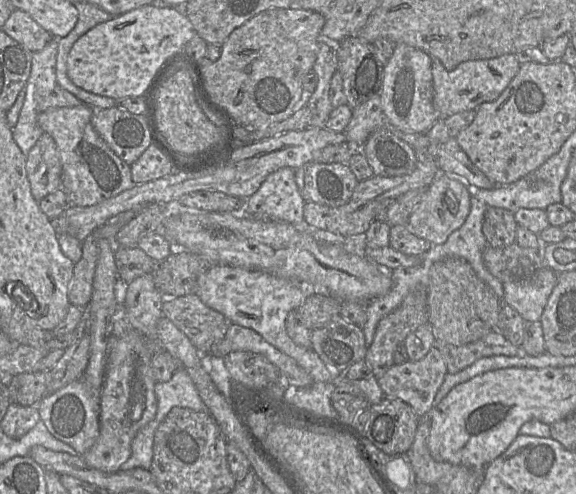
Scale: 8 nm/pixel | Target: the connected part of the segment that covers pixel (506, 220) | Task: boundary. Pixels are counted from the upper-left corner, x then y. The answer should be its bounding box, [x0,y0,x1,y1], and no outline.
[482,207,518,248]

